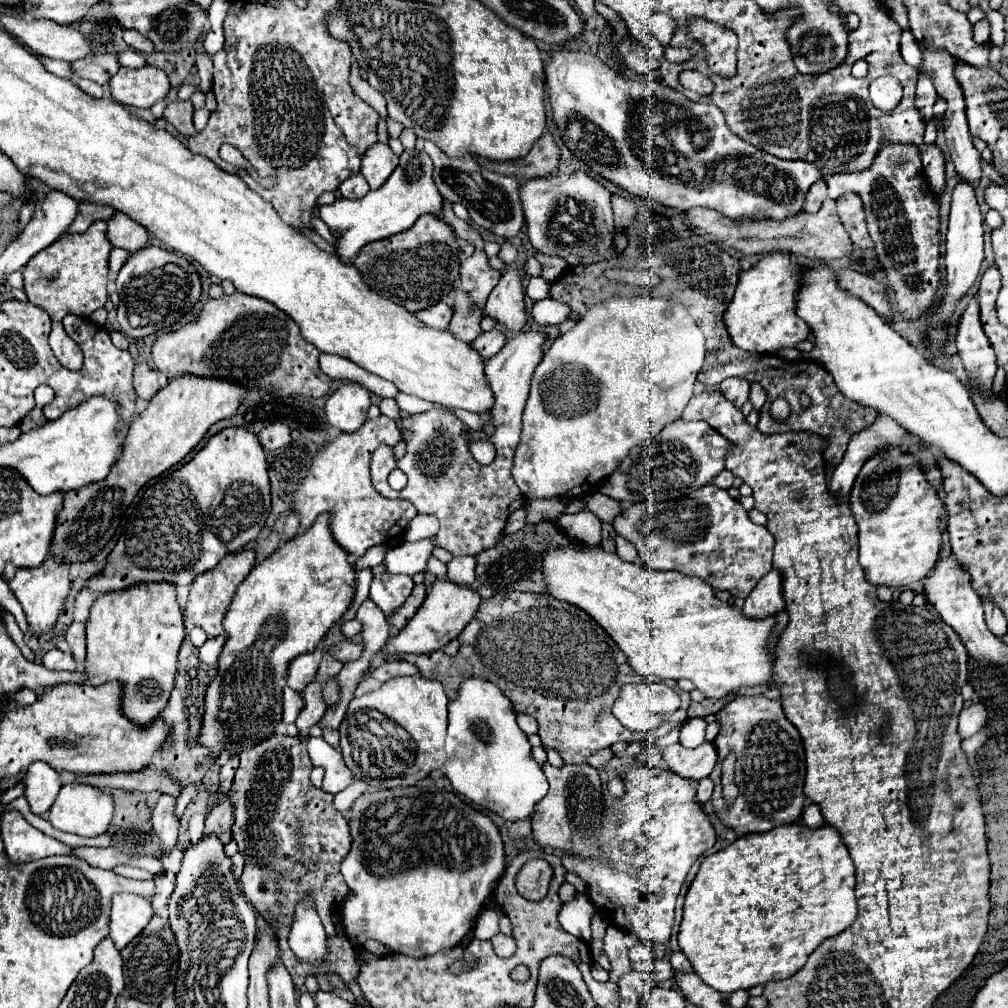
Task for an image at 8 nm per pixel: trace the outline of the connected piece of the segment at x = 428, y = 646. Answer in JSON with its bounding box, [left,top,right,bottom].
[382,579,482,653]

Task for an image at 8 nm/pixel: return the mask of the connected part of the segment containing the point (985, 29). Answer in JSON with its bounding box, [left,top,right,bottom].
[974,19,990,43]

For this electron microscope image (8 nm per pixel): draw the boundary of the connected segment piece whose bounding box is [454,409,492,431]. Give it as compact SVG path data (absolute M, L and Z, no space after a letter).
M457 409L454 411L455 415L462 420L467 426L473 430L481 430L485 424L492 421L492 415L490 412L479 414L471 413L466 410Z

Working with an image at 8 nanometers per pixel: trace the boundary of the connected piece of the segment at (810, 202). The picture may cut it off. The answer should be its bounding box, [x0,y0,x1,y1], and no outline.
[804,177,826,213]

